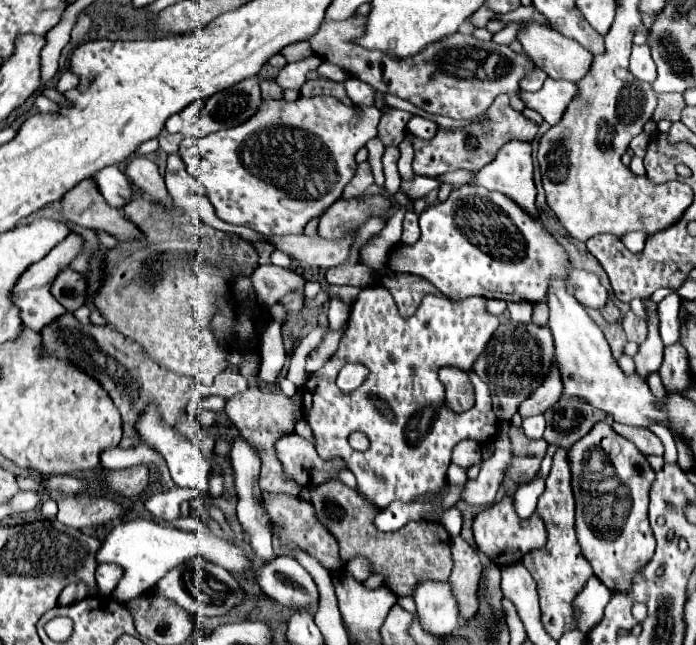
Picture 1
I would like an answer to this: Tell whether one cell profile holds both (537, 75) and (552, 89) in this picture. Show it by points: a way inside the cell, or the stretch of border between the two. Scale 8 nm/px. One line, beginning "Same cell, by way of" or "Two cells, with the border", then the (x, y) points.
Two cells, with the border (520, 89), (522, 91), (529, 91), (532, 93), (538, 92), (543, 87), (543, 84), (545, 83), (545, 80), (548, 77)

